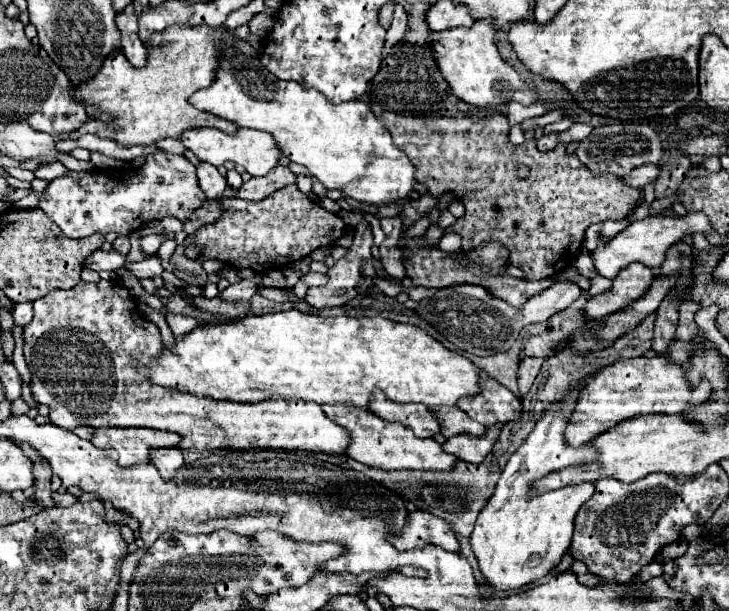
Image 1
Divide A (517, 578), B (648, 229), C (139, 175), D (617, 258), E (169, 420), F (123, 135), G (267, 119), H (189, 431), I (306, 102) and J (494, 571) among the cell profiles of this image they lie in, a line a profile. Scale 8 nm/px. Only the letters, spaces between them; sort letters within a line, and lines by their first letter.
A J
B D
C
E H
F
G I

